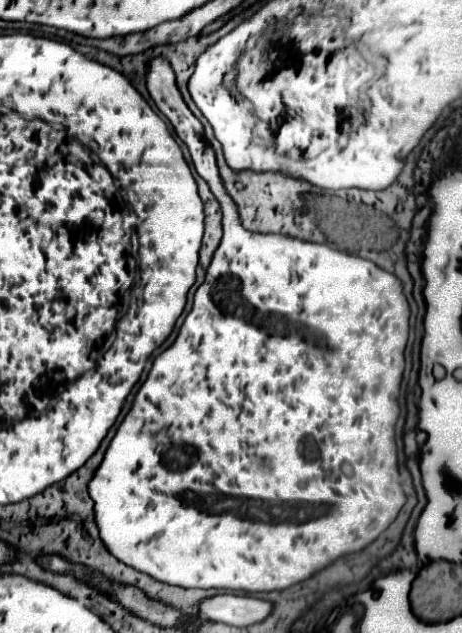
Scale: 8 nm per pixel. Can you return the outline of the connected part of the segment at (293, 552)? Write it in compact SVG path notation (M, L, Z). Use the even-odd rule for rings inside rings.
M153 57L147 63L147 91L155 105L159 107L159 111L171 121L177 137L189 147L197 173L211 185L211 191L223 203L223 239L217 251L213 253L203 285L197 287L193 295L193 307L185 317L177 339L153 361L147 381L137 391L131 411L125 415L123 423L119 425L115 437L109 443L109 449L103 455L101 465L95 469L89 481L89 495L95 501L95 521L105 549L115 559L141 573L151 575L157 581L187 589L189 587L233 589L247 593L283 591L291 585L309 579L323 567L329 567L339 557L363 551L395 521L395 515L407 501L399 483L395 423L401 413L397 399L405 369L403 353L409 337L409 303L403 295L401 281L393 273L383 271L369 259L349 255L343 251L333 251L333 247L325 243L311 243L275 233L263 235L243 229L239 225L239 213L235 209L235 203L231 201L231 197L227 197L227 191L223 189L213 149L203 139L203 125L193 117L193 113L185 105L175 83L173 67L165 57ZM325 427L329 427L331 433L329 441L325 441L327 433ZM307 437L317 439L317 451L303 455L301 445ZM311 509L315 509L313 515L309 513Z

